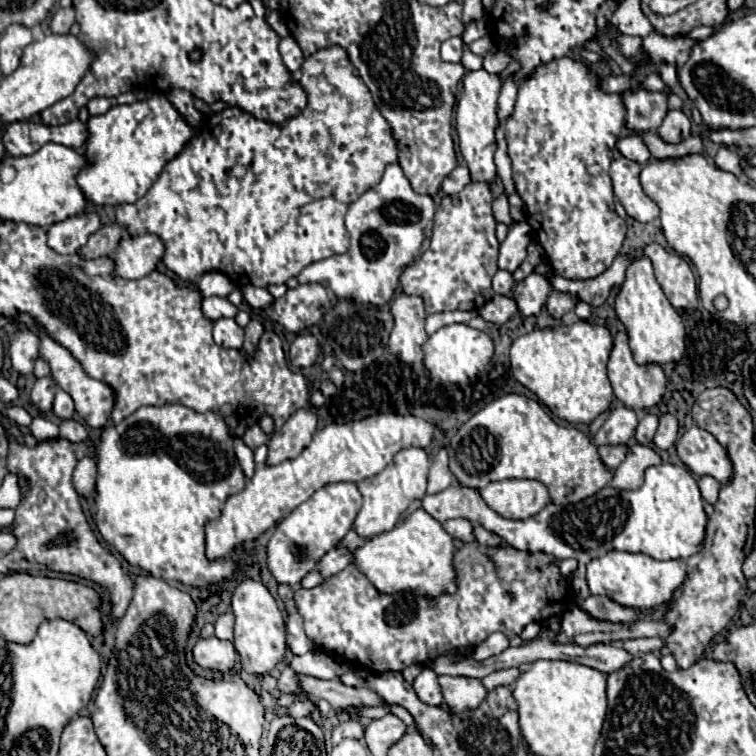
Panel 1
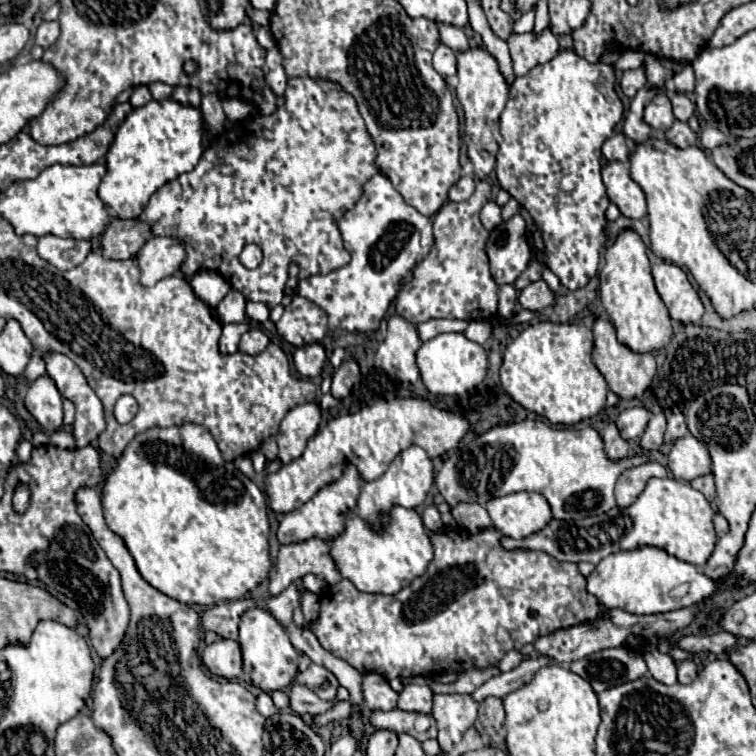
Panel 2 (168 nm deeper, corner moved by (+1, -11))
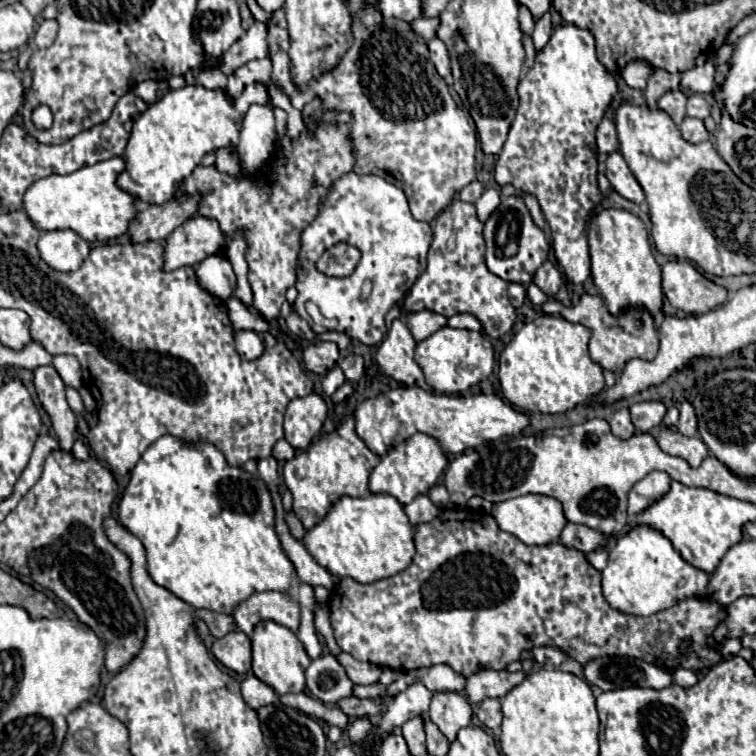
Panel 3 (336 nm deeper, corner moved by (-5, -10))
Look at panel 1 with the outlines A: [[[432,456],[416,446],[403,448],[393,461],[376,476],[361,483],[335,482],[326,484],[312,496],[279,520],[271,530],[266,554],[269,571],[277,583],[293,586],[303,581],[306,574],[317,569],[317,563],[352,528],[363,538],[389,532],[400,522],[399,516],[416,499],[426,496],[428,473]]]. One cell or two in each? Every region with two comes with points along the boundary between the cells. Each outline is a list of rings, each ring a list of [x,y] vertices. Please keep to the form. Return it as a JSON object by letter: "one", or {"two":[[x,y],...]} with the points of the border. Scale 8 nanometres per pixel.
{"A":{"two":[[356,483],[361,496],[361,502],[353,521],[353,527]]}}

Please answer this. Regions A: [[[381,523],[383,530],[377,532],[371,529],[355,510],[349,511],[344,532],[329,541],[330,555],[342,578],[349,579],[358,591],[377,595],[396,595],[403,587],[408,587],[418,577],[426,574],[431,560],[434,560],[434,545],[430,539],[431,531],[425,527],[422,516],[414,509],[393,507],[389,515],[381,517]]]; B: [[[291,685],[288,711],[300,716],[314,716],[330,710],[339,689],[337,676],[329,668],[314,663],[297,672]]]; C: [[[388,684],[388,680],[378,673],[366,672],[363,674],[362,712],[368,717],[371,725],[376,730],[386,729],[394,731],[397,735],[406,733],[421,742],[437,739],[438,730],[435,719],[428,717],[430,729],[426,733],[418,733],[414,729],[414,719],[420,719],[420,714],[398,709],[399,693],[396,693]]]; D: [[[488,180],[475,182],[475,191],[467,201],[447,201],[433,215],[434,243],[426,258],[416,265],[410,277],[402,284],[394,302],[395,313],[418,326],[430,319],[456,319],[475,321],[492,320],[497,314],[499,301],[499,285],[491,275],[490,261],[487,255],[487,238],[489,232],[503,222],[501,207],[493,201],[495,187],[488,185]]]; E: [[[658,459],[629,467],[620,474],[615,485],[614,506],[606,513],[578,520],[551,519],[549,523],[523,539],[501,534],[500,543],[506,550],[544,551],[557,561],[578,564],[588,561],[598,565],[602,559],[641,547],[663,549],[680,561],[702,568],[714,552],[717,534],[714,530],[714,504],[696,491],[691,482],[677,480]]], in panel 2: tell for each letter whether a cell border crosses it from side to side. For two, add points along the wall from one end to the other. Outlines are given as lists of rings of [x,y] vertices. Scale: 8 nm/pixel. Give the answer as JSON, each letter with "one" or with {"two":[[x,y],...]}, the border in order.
{"A":"one","B":{"two":[[295,680],[308,686],[322,699],[333,701]]},"C":{"two":[[396,708],[390,710],[374,709],[364,713]]},"D":{"two":[[492,200],[479,212],[481,224],[488,232]]},"E":{"two":[[669,474],[664,477],[651,478],[629,505],[616,506]]}}

